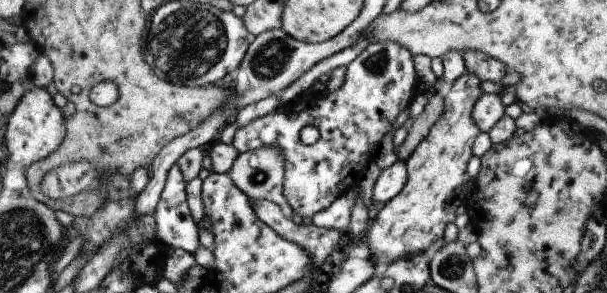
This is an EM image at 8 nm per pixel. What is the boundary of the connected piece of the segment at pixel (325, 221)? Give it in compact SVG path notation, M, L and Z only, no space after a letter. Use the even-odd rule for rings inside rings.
M354 190L343 196L329 209L316 214L312 218L313 224L321 228L335 229L340 233L344 232L345 228L349 229L352 223L352 210L358 195L359 191Z

